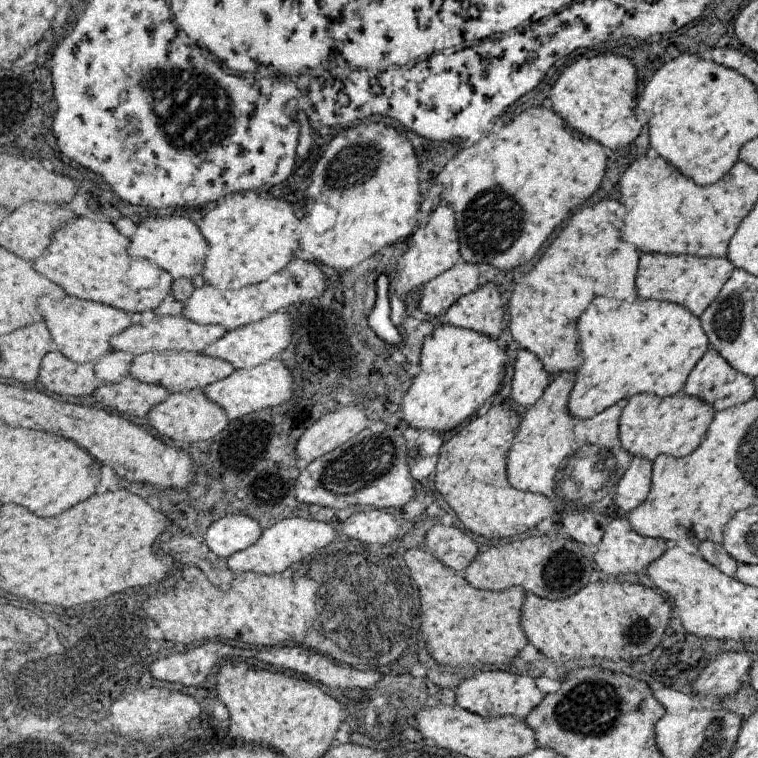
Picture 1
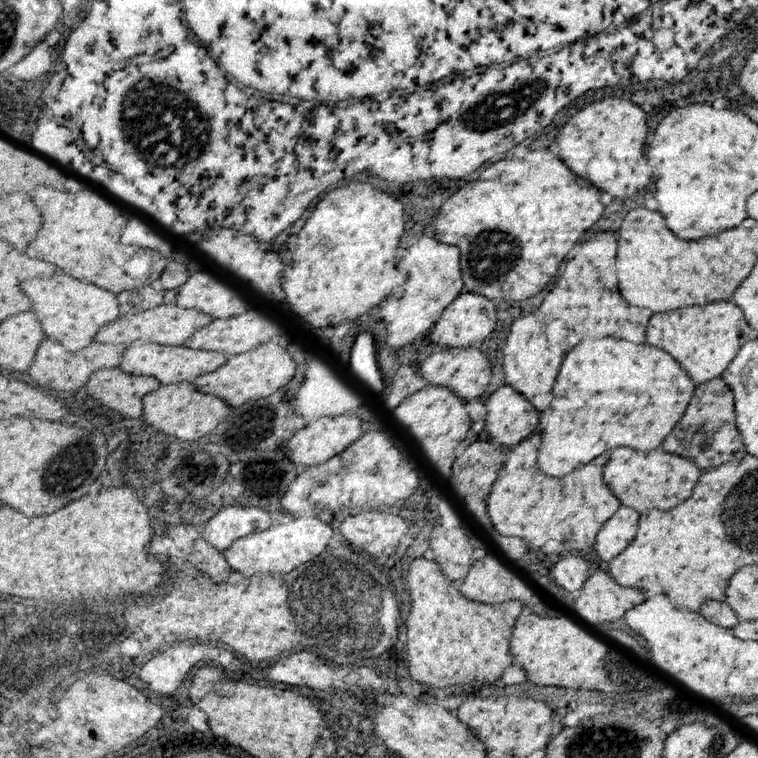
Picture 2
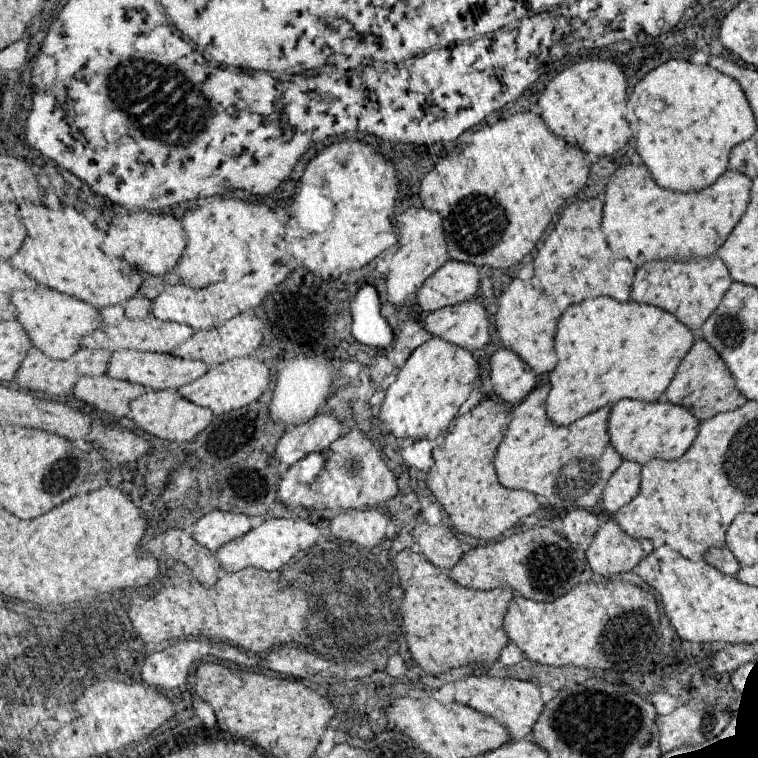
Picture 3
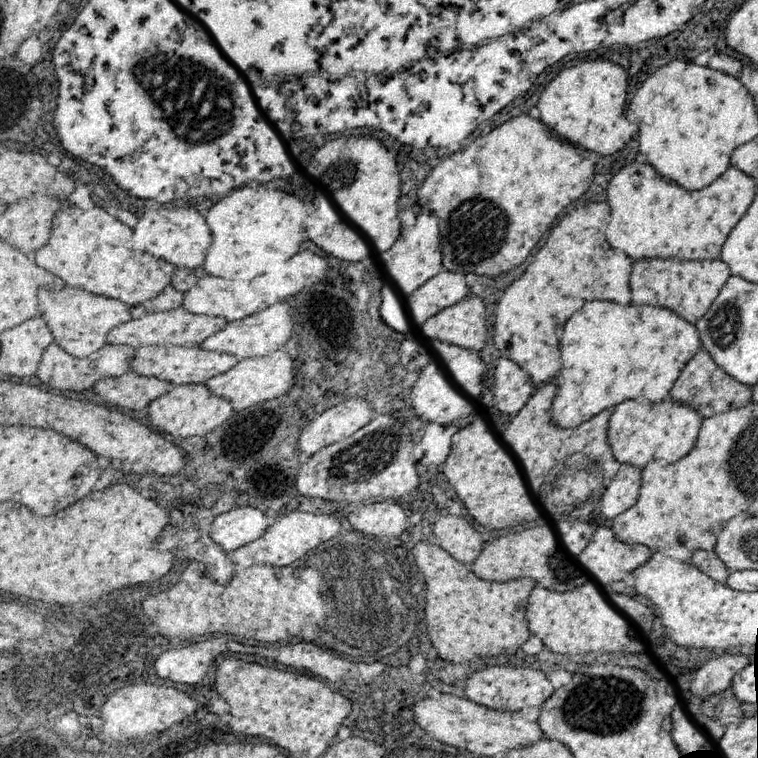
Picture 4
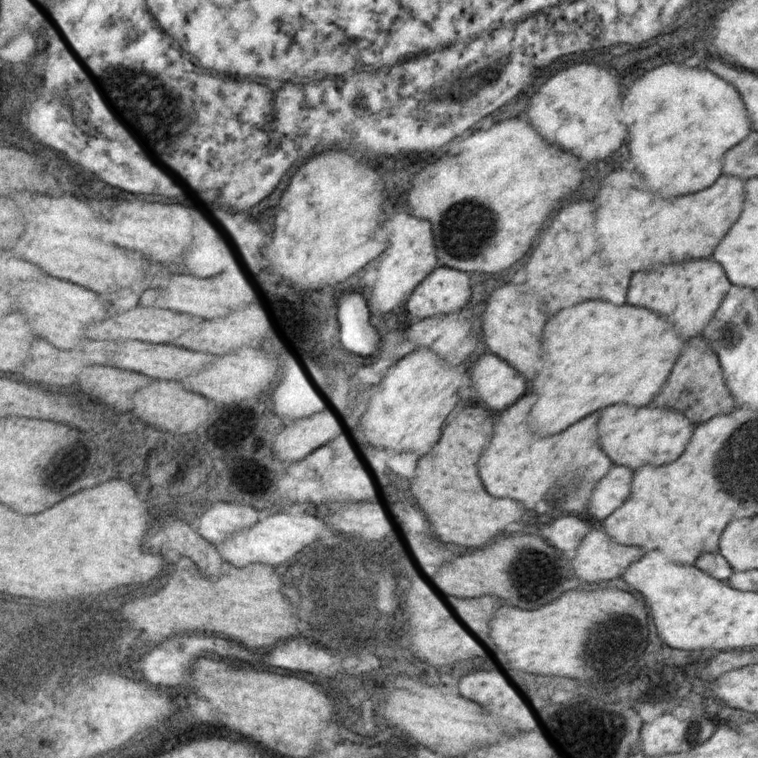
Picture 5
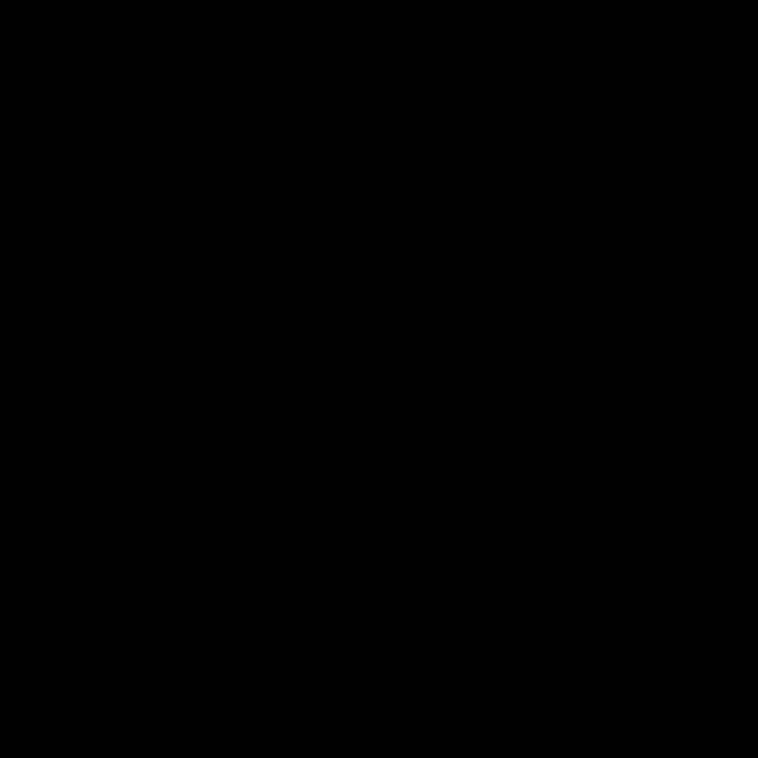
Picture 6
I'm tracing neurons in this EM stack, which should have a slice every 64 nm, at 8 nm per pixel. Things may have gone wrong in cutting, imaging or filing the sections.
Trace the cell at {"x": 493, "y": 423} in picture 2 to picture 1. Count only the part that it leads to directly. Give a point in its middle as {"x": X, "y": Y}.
{"x": 531, "y": 380}

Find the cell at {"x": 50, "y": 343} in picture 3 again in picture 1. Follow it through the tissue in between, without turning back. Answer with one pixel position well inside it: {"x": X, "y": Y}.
{"x": 84, "y": 331}

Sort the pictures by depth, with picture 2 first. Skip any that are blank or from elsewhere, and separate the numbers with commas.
2, 5, 3, 4, 1

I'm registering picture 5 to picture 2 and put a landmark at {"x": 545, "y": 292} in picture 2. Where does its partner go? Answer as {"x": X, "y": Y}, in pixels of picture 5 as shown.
{"x": 519, "y": 262}

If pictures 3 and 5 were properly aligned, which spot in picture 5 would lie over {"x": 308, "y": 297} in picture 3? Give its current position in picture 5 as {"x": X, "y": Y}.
{"x": 296, "y": 305}

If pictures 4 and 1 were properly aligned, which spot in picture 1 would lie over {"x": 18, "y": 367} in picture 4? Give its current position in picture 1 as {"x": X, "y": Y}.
{"x": 13, "y": 371}

